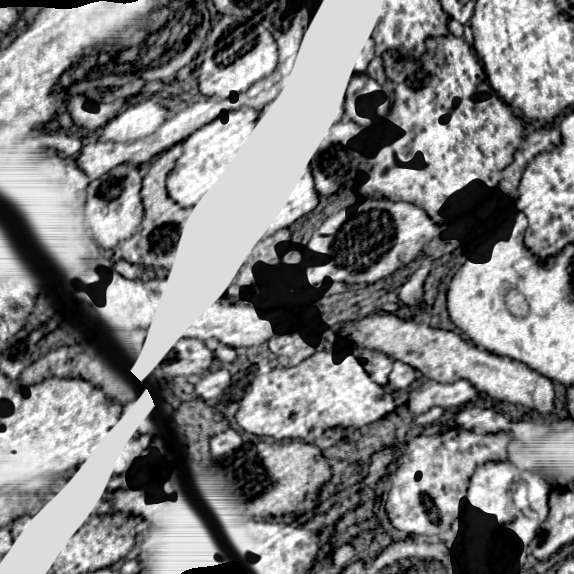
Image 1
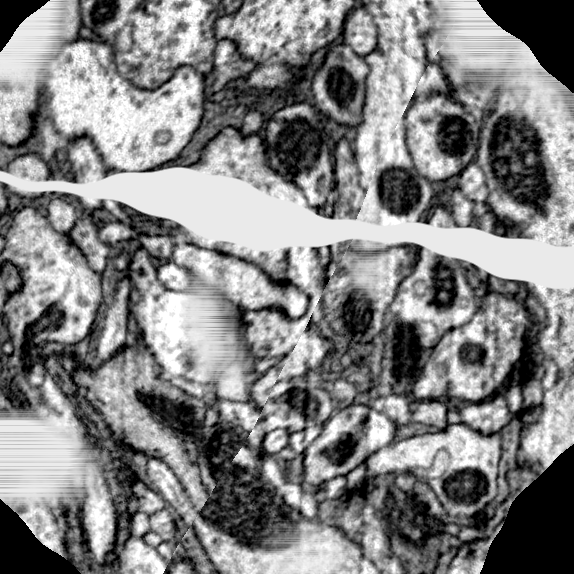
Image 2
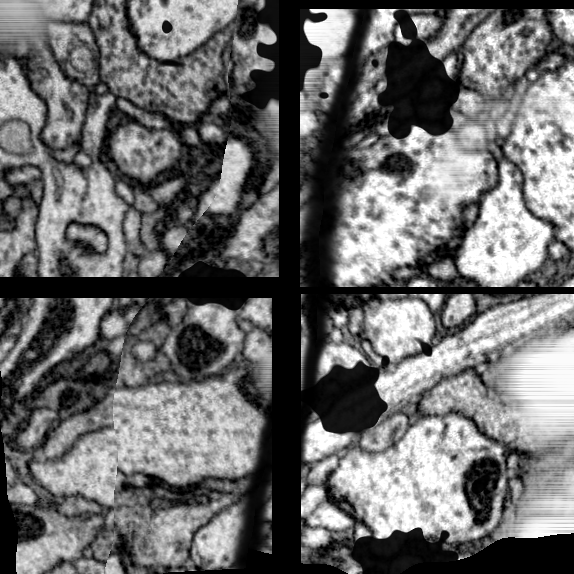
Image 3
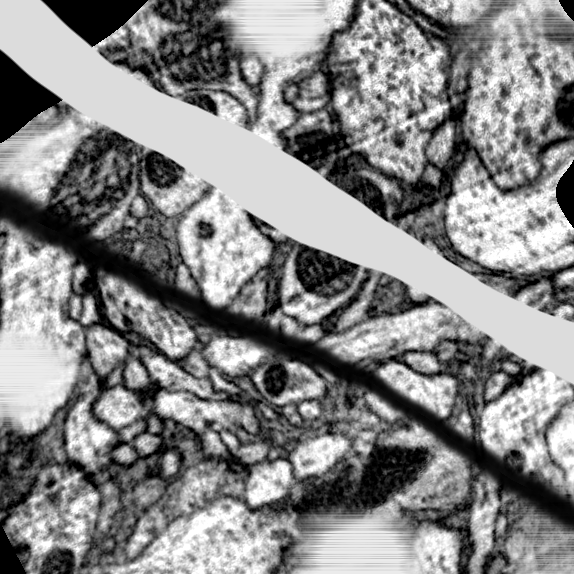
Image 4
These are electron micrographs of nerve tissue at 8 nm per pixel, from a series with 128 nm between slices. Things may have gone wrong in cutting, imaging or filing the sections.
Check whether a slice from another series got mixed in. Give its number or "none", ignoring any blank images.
none

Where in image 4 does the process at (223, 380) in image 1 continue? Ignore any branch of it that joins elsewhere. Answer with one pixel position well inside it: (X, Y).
(310, 411)

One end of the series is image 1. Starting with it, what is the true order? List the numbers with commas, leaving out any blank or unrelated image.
1, 4, 2, 3

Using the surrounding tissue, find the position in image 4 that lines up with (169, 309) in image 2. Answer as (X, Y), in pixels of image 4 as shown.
(420, 390)

